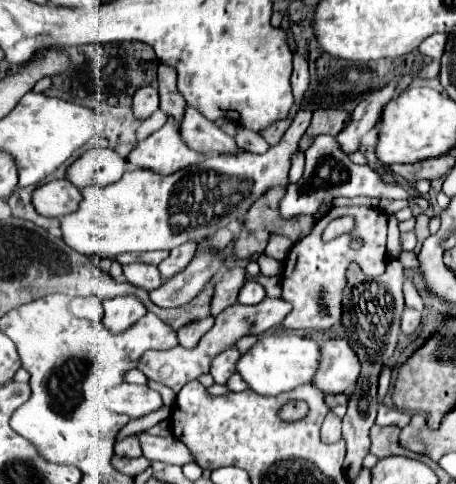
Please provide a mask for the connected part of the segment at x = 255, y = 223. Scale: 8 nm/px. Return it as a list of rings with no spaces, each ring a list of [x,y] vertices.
[[[272,186],[272,190],[268,190],[268,194],[264,194],[264,198],[258,198],[244,220],[244,230],[240,230],[240,234],[234,240],[234,254],[242,260],[248,260],[250,256],[258,256],[264,252],[270,234],[284,234],[288,236],[292,242],[298,242],[300,238],[308,236],[312,230],[312,216],[304,216],[304,218],[292,218],[292,222],[284,222],[284,218],[280,218],[278,212],[278,204],[280,198],[284,198],[284,190],[276,190],[276,186]]]

